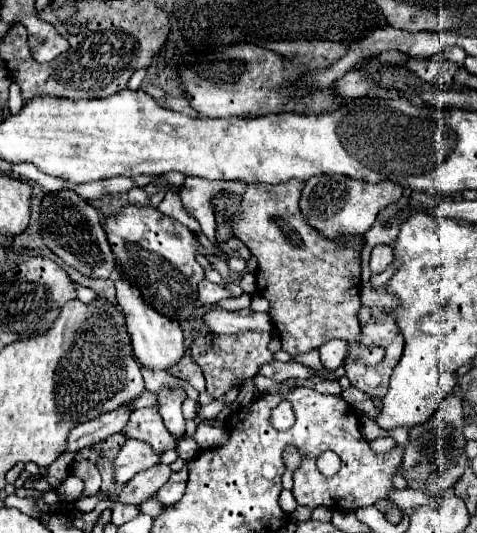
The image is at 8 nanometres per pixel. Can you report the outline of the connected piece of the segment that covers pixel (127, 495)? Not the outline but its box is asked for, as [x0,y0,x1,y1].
[119,464,171,506]

